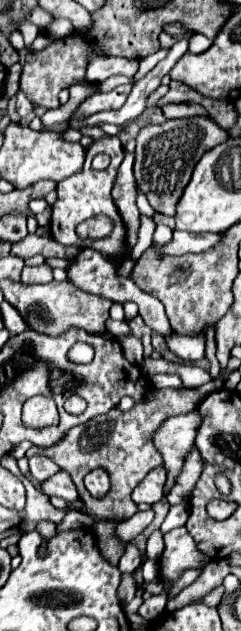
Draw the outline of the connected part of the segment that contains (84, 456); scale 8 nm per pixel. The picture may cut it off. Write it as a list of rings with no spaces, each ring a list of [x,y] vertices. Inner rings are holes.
[[[222,378],[210,380],[208,384],[204,384],[200,388],[182,388],[182,390],[152,388],[152,398],[136,404],[130,412],[120,412],[118,408],[114,408],[102,416],[92,418],[90,422],[86,422],[82,426],[72,428],[72,432],[68,432],[68,436],[64,440],[60,440],[60,444],[56,444],[56,448],[32,446],[26,452],[26,458],[44,454],[44,456],[52,458],[60,466],[60,470],[66,470],[70,474],[72,482],[76,484],[80,498],[84,500],[84,512],[88,512],[92,516],[104,516],[104,518],[130,518],[136,514],[136,504],[132,502],[130,492],[134,490],[136,484],[140,484],[140,480],[152,468],[162,464],[162,456],[152,444],[152,432],[168,416],[186,414],[186,412],[198,408],[198,404],[210,392],[220,390],[220,388],[222,388]],[[100,466],[110,476],[110,492],[104,498],[94,498],[84,486],[84,474],[94,468],[100,468]]]

